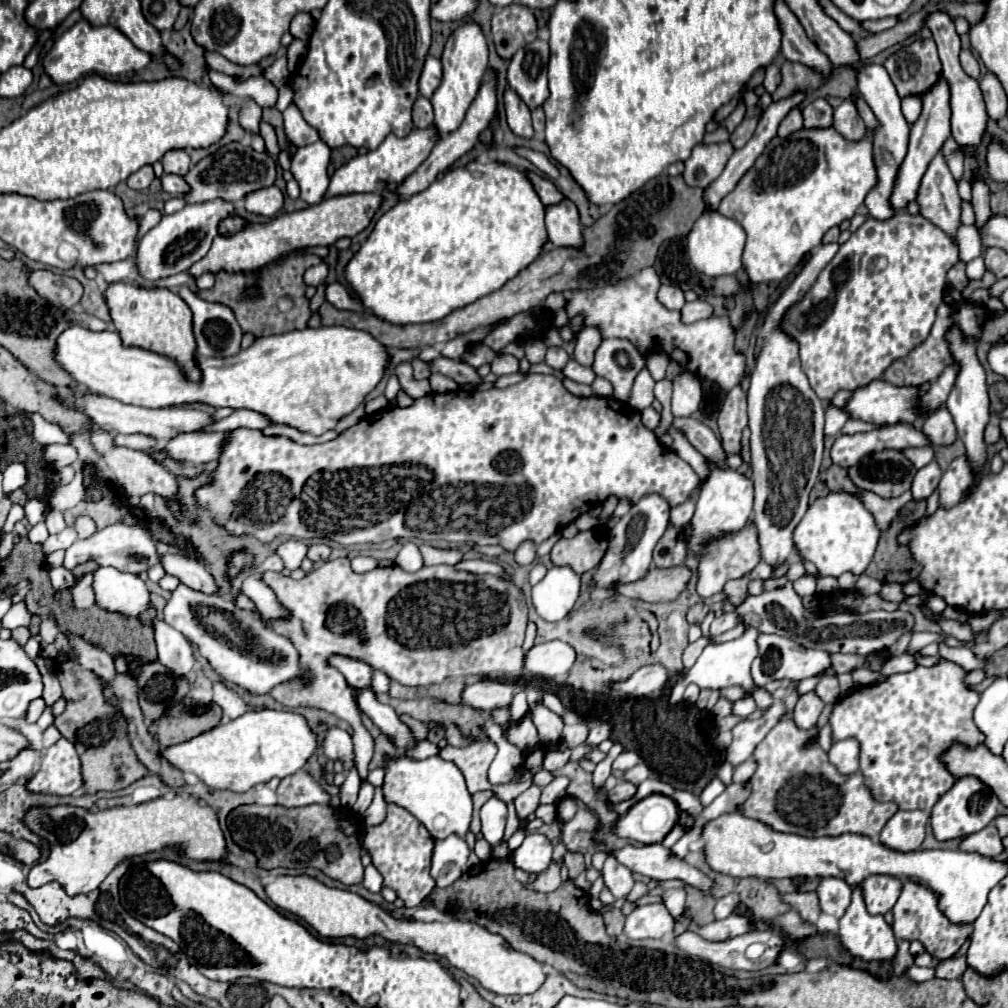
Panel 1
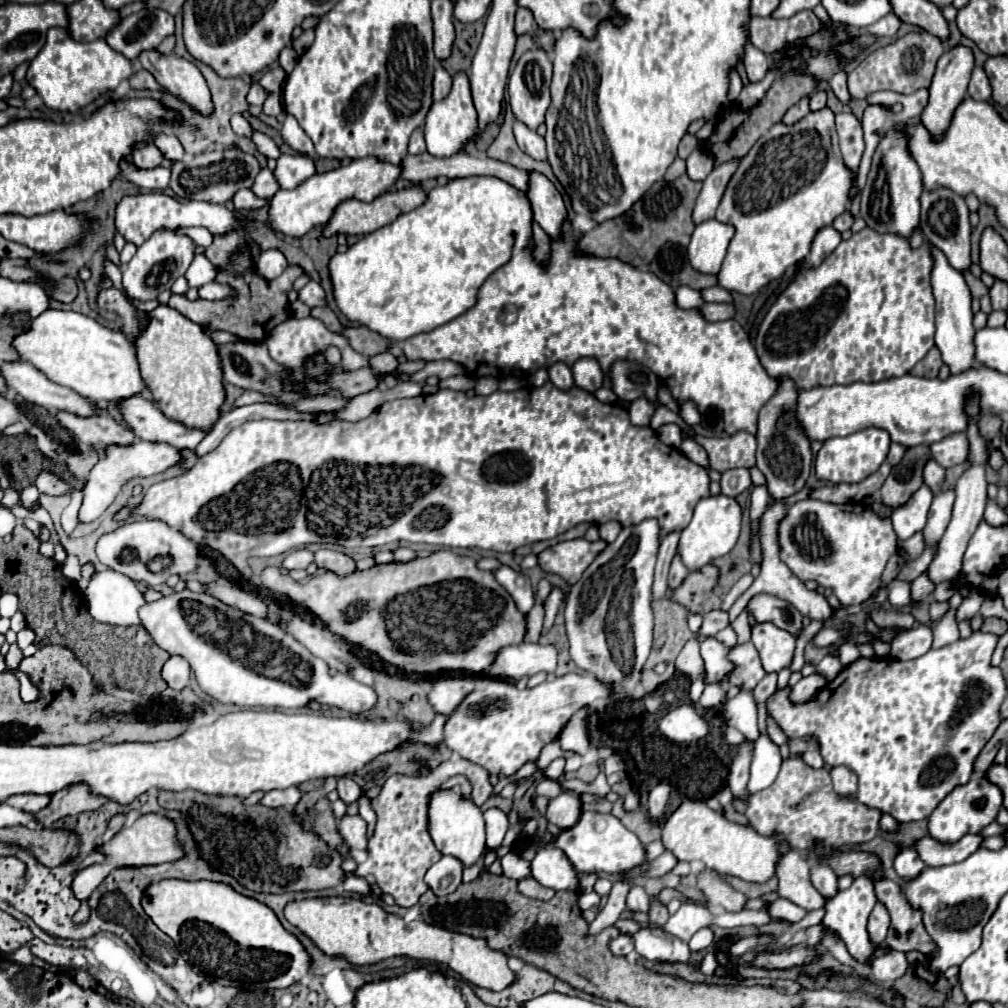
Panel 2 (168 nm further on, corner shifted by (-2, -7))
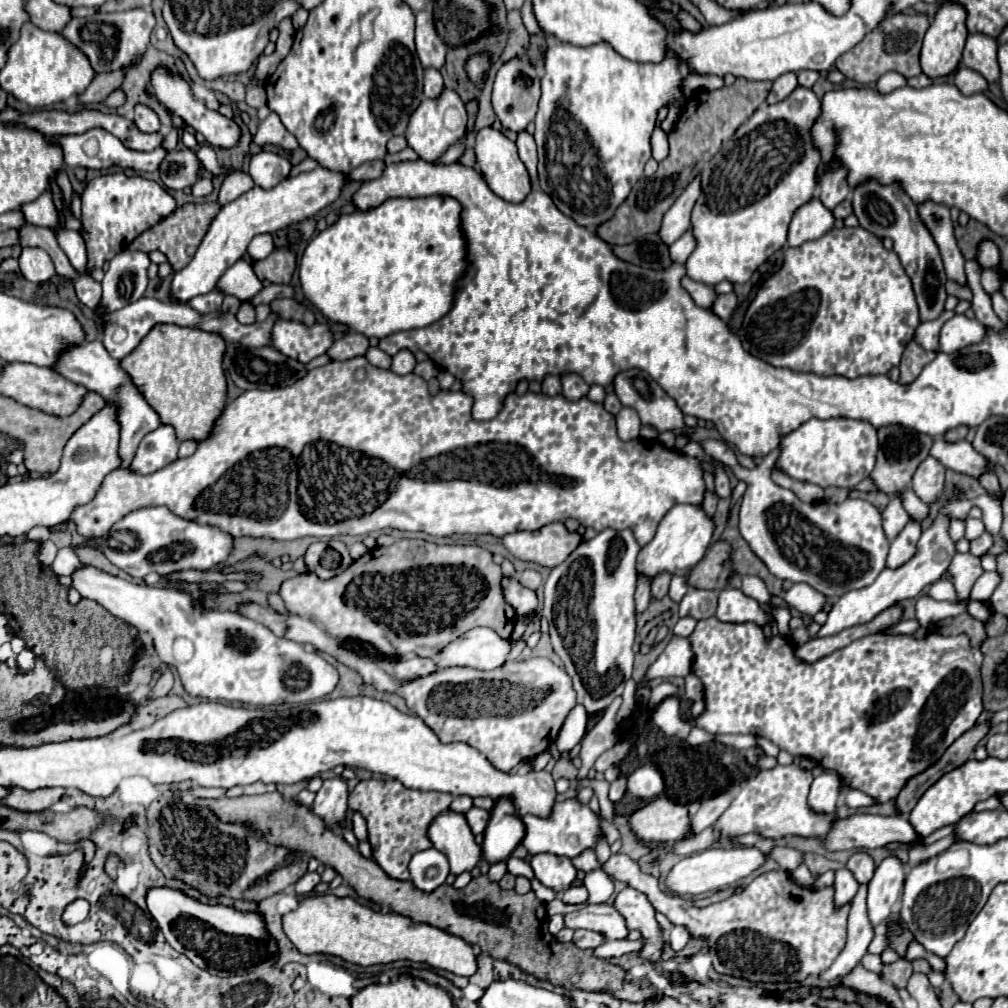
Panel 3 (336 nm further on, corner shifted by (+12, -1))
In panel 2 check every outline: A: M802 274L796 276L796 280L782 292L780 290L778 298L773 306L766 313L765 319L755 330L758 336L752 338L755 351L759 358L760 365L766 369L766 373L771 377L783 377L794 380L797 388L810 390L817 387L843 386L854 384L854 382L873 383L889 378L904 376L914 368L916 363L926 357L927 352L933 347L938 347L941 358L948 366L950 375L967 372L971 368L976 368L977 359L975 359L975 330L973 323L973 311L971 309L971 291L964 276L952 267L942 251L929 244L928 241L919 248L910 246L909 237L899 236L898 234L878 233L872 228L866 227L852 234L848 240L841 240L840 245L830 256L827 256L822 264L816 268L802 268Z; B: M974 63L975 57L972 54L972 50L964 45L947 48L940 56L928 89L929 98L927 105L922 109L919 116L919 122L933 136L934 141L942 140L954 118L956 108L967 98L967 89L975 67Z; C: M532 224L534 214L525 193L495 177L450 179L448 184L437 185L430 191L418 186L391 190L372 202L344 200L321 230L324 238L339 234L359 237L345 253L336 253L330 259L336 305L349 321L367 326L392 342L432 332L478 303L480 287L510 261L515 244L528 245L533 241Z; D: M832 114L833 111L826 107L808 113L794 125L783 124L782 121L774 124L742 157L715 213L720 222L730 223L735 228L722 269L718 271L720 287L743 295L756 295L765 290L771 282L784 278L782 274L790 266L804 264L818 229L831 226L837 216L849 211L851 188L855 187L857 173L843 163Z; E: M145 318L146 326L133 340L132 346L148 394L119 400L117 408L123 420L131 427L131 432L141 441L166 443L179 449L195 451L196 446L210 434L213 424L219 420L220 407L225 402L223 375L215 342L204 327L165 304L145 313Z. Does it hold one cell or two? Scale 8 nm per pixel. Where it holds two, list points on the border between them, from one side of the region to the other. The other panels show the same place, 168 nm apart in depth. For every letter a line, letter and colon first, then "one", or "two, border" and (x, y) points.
A: two, border (932, 246), (933, 267), (930, 273), (930, 288), (934, 299), (935, 346)
B: one
C: two, border (427, 191), (424, 199), (413, 209), (402, 212), (392, 221), (359, 237)
D: one
E: two, border (148, 394), (150, 400), (169, 419), (174, 419), (191, 427), (210, 429)

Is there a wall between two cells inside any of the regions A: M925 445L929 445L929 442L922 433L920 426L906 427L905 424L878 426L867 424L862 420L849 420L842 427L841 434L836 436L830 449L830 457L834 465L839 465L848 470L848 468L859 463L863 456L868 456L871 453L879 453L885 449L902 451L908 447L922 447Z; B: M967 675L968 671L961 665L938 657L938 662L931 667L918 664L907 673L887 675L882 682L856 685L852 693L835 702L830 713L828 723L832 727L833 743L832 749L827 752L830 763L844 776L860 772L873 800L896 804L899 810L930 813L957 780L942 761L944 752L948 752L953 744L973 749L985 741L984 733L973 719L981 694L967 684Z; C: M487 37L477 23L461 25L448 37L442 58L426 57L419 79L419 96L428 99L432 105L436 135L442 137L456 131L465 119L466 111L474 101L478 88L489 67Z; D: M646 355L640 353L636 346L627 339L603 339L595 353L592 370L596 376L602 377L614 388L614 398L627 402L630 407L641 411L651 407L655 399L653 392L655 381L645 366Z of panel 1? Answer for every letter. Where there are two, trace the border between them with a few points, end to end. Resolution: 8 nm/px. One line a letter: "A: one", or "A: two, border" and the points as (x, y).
A: two, border (879, 427), (860, 431), (841, 434)
B: two, border (833, 744), (837, 740), (851, 737), (856, 741), (859, 746), (859, 771)
C: two, border (441, 59), (441, 81), (431, 94), (430, 99)
D: two, border (645, 368), (633, 380), (629, 396), (626, 399), (627, 401)

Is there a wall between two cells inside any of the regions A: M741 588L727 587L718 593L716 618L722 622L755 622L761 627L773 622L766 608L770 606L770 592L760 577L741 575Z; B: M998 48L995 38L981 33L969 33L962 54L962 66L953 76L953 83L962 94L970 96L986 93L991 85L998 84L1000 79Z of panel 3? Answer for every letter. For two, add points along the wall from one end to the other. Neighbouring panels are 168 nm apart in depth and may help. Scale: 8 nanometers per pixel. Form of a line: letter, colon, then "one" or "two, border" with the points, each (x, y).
A: two, border (738, 589), (741, 589), (764, 606)
B: two, border (962, 66), (976, 71), (990, 85)

